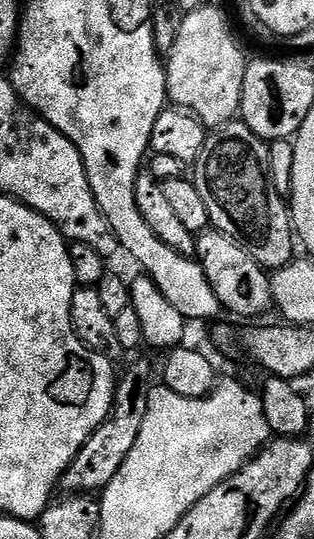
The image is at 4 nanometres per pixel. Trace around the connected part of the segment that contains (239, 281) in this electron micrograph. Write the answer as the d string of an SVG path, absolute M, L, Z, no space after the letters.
M208 231L198 238L197 260L217 295L220 306L239 317L259 317L273 305L271 278L233 239L218 231Z

